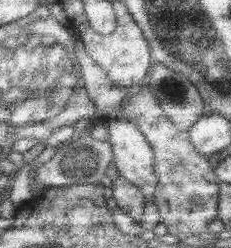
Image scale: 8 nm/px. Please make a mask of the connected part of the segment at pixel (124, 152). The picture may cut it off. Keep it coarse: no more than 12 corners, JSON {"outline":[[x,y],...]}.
{"outline":[[110,116],[122,178],[156,202],[156,152],[136,124]]}

